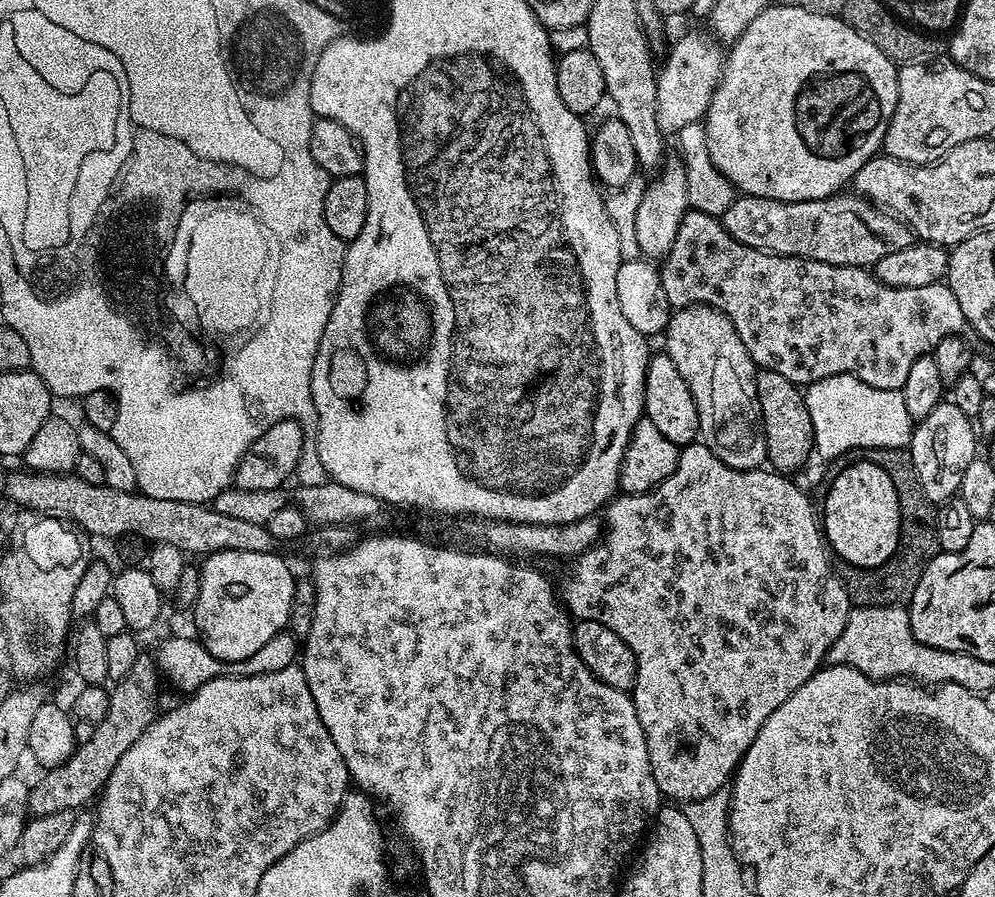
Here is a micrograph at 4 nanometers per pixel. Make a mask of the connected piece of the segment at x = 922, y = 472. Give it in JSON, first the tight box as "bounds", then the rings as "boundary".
{"bounds":[910,402,978,506],"boundary":[[[951,402],[934,406],[934,410],[930,410],[930,414],[913,427],[910,445],[912,465],[914,470],[918,470],[926,498],[930,498],[933,504],[939,506],[959,493],[966,466],[970,466],[970,462],[978,456],[976,436],[978,432],[973,417],[962,414],[962,410]]]}

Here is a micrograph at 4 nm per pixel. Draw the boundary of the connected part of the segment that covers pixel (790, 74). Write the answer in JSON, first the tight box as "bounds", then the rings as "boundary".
{"bounds":[702,2,898,202],"boundary":[[[777,2],[764,8],[750,26],[736,39],[736,43],[727,49],[724,70],[720,84],[713,92],[707,115],[702,123],[709,146],[710,158],[714,166],[729,180],[737,193],[758,198],[770,198],[782,202],[806,202],[807,200],[826,200],[837,195],[844,183],[855,181],[858,170],[881,151],[884,135],[894,106],[898,106],[898,68],[889,56],[882,54],[874,42],[870,42],[861,32],[856,32],[846,21],[837,16],[810,14],[796,6],[780,5]]]}

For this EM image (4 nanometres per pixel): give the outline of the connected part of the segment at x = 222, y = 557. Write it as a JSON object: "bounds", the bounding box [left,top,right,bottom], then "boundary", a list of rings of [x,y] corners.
{"bounds":[194,550,297,663],"boundary":[[[222,550],[221,552],[211,552],[208,556],[203,557],[200,569],[200,589],[194,605],[196,611],[196,628],[198,631],[198,639],[204,644],[206,650],[210,652],[216,659],[224,660],[226,663],[240,662],[249,658],[252,654],[257,653],[266,642],[273,638],[279,632],[285,631],[288,627],[288,619],[290,618],[290,606],[294,602],[294,586],[297,577],[292,576],[292,568],[286,561],[276,552],[251,552],[250,550]]]}

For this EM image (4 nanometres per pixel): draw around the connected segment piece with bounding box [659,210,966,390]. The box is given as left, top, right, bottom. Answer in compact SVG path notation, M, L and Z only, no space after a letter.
M693 210L682 218L674 246L659 269L662 290L666 290L666 298L673 309L706 304L726 314L757 369L774 370L797 386L850 374L870 386L898 390L918 358L931 354L942 338L963 333L966 328L958 298L954 298L954 290L950 290L947 282L895 288L886 286L868 268L834 266L748 248L736 241L717 217Z

